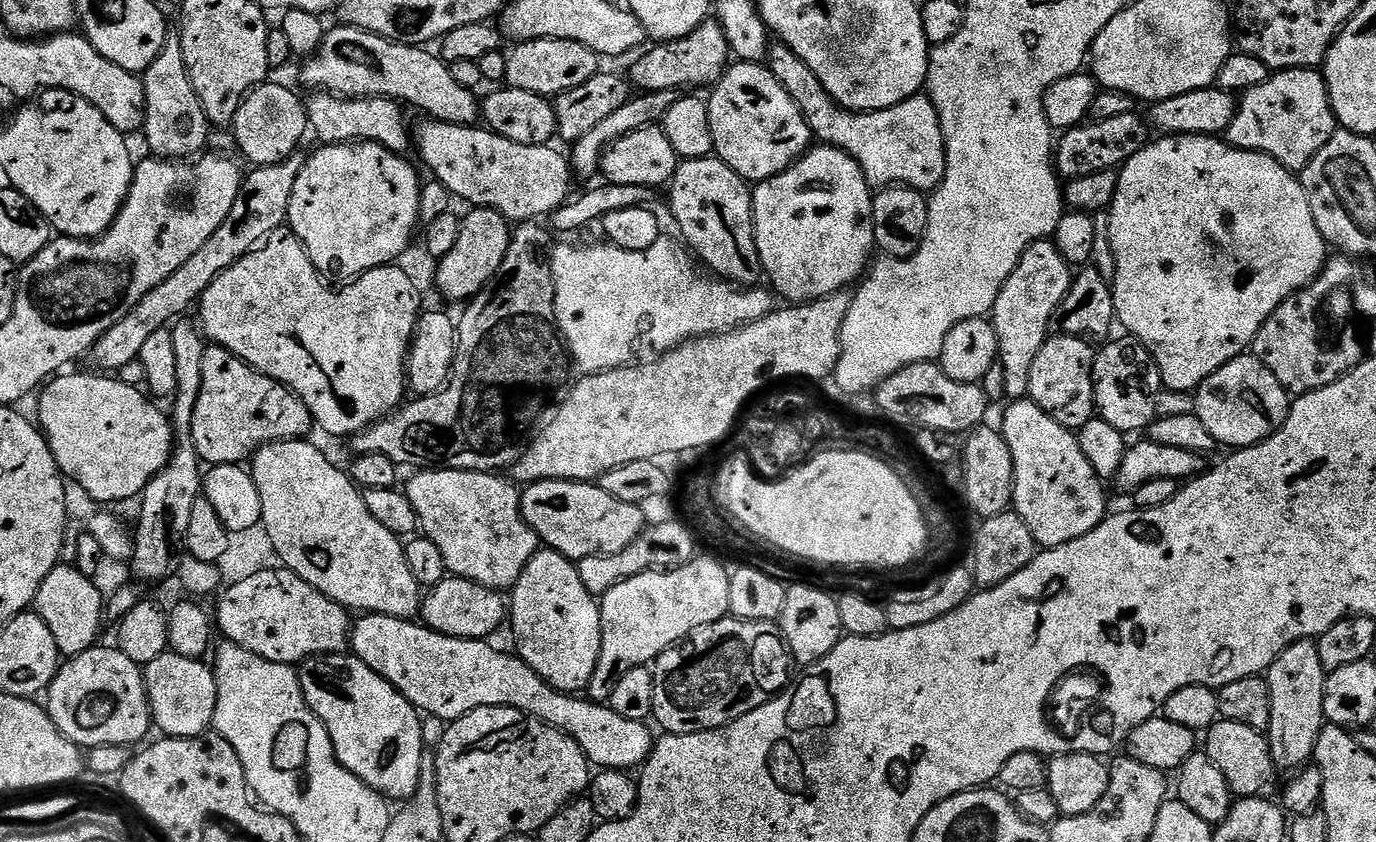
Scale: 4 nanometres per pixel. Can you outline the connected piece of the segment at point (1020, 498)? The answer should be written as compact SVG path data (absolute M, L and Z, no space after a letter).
M1016 398L1009 404L1012 405L1005 410L1004 421L999 421L998 427L1004 433L1006 446L1010 446L1010 454L1014 458L1014 511L1022 518L1022 522L1026 522L1030 534L1041 549L1057 548L1090 534L1090 530L1104 521L1109 508L1104 501L1105 485L1094 474L1094 470L1090 470L1090 462L1086 462L1086 454L1082 454L1082 446L1078 446L1076 441L1076 432L1054 422L1054 418L1050 418L1050 414L1046 414L1046 410L1042 410L1031 398Z

